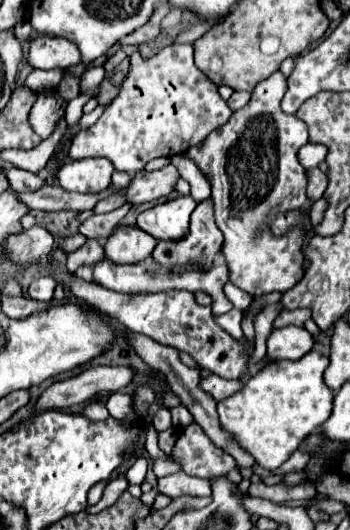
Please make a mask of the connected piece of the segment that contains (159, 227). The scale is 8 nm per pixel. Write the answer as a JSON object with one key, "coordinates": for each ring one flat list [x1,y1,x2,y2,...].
{"coordinates":[[174,197,138,215,138,227,158,241,176,241,188,235,190,215,196,209,192,197]]}

